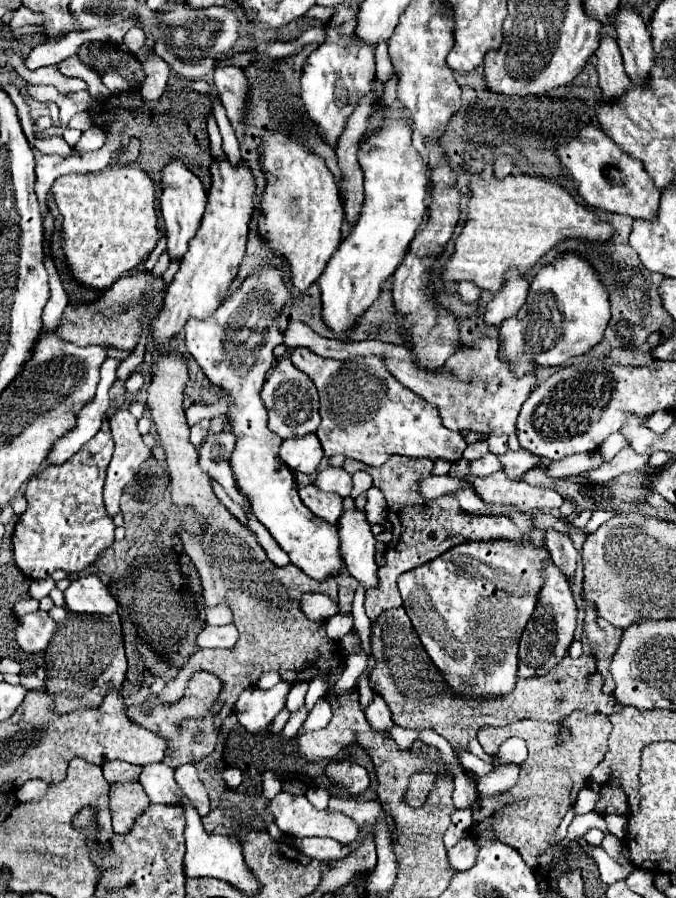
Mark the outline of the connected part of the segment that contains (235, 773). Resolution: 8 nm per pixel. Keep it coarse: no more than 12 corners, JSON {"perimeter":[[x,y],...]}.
{"perimeter":[[227,767],[223,781],[227,787],[237,787],[241,783],[241,769]]}

